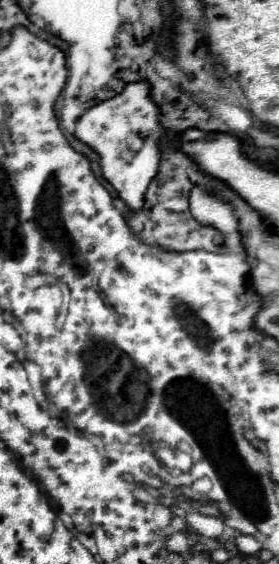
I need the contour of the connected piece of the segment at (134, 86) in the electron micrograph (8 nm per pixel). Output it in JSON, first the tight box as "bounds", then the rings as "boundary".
{"bounds":[75,80,161,198],"boundary":[[[147,80],[131,82],[121,94],[89,108],[75,129],[75,136],[91,146],[101,156],[101,170],[109,182],[117,182],[121,198],[143,198],[147,184],[159,168],[161,124],[157,124],[161,110],[153,104],[151,84]]]}

